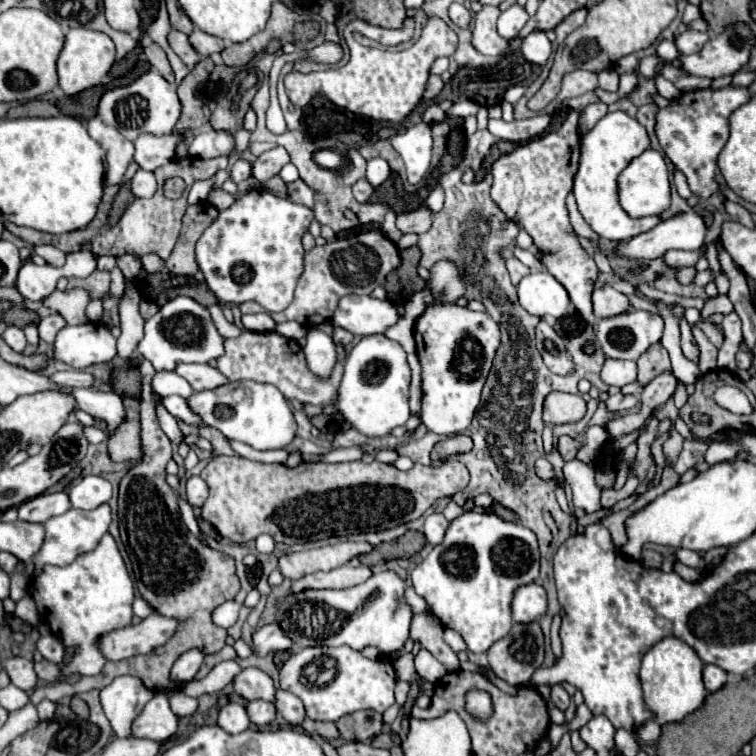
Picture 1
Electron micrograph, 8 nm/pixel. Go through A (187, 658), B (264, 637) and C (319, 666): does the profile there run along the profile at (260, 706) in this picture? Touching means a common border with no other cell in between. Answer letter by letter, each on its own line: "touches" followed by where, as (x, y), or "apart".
A: apart
B: apart
C: apart

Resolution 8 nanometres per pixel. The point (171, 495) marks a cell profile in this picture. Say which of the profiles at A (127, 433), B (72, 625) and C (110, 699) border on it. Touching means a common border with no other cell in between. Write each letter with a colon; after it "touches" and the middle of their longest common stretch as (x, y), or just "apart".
A: touches (139, 433)
B: touches (93, 675)
C: touches (129, 675)

